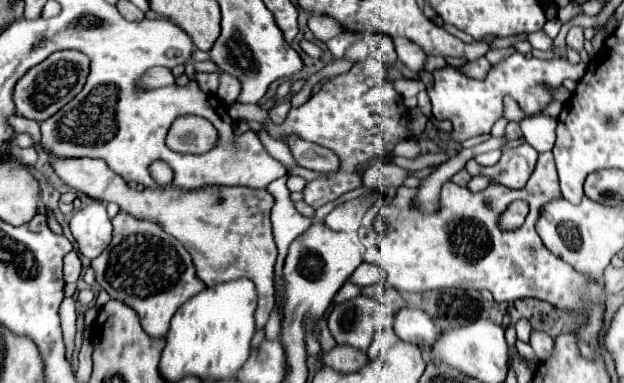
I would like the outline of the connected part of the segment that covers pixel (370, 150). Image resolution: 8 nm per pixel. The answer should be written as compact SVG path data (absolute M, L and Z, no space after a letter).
M375 33L371 35L371 43L375 43L375 47L367 61L355 63L347 73L329 79L321 91L315 93L305 105L293 107L285 123L273 127L273 137L277 139L295 135L299 139L331 149L341 159L341 169L337 173L327 173L327 179L311 181L303 189L305 203L313 209L319 209L321 205L335 201L347 191L361 187L361 175L355 171L355 167L393 151L393 147L407 137L409 111L393 89L385 71L385 67L397 59L393 41L387 35Z

